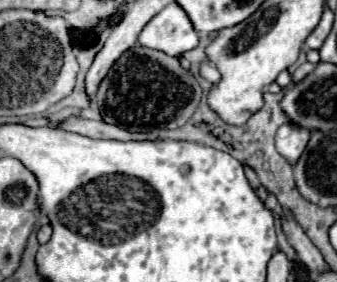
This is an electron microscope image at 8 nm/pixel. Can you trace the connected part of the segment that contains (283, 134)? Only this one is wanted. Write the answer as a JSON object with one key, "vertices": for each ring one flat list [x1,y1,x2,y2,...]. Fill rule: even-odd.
{"vertices":[[285,123,279,127,275,135,275,149,279,151,279,155,287,159,287,163,295,165,301,153,305,151,307,139,309,139,309,131,303,131,299,127,291,127,289,123]]}

